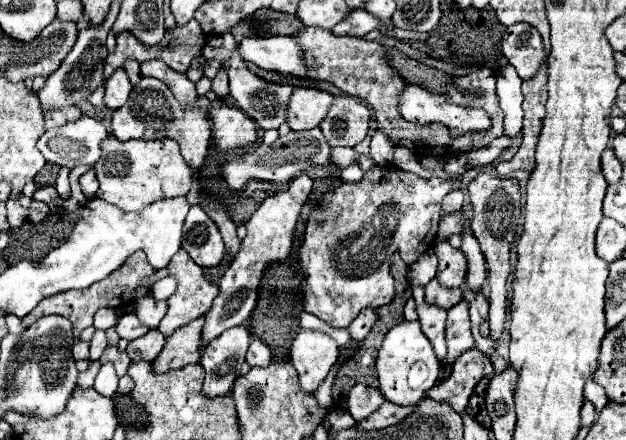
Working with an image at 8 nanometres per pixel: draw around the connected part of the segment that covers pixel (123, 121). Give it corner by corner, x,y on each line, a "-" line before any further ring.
141,78
141,82
133,86
127,104
113,112
111,124
113,124
113,136
121,142
137,140
137,138
141,138
141,140
143,138
147,138
147,140
157,140
157,138
177,140
185,162
195,170
199,170
203,166
203,160
207,156
211,130
209,130
209,124
205,118
205,106
201,104
197,108
187,108
187,110
179,108
177,100
171,96
171,90
161,80

